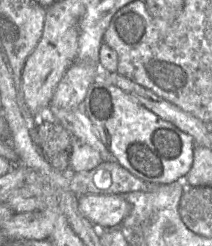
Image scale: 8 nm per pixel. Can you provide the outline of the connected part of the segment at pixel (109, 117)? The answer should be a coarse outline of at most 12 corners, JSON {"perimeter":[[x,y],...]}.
{"perimeter":[[105,78],[82,109],[113,159],[151,184],[184,180],[192,137]]}

